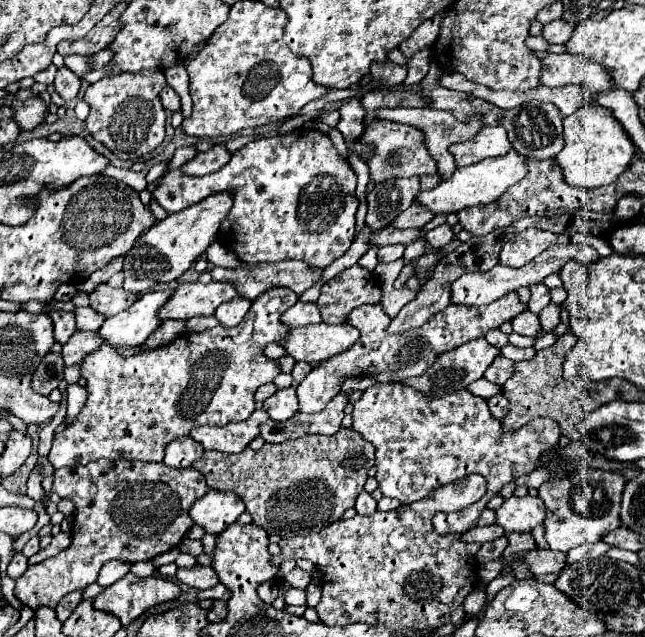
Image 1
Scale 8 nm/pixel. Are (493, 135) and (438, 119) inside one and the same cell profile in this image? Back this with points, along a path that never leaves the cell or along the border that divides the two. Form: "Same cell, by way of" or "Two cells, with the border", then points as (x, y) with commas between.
Two cells, with the border (457, 167), (454, 157), (450, 154), (449, 147), (452, 144), (474, 138), (483, 126)

